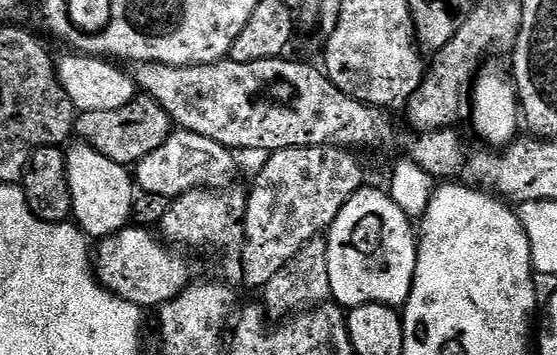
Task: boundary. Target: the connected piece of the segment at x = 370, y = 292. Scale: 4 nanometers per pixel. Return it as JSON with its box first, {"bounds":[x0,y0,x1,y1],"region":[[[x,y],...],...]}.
{"bounds":[326,186,418,310],"region":[[[362,186],[352,195],[346,202],[346,206],[342,206],[338,218],[334,218],[334,222],[326,233],[329,248],[331,299],[345,310],[351,310],[363,304],[403,306],[408,301],[414,282],[418,236],[414,231],[413,221],[393,202],[387,191],[379,192],[376,188],[368,187]]]}

